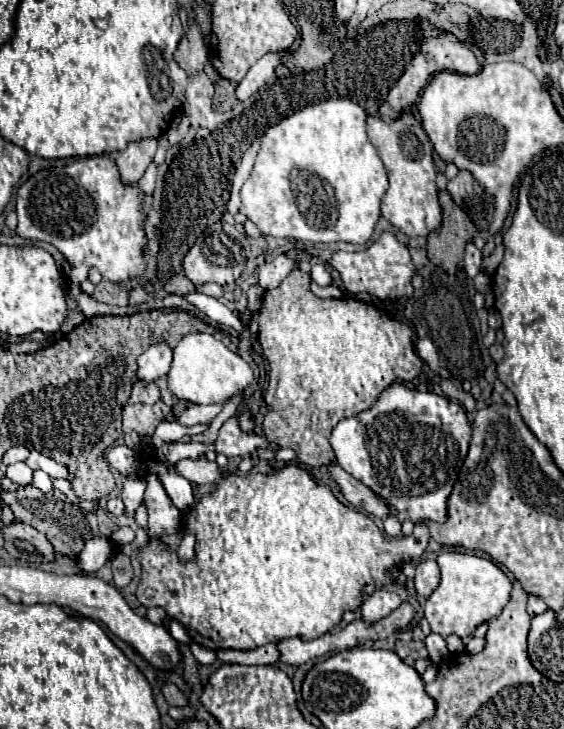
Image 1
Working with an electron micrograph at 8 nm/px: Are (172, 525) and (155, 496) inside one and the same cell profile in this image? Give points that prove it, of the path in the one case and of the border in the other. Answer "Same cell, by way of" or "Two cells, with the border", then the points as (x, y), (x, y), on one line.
Same cell, by way of (166, 509)

